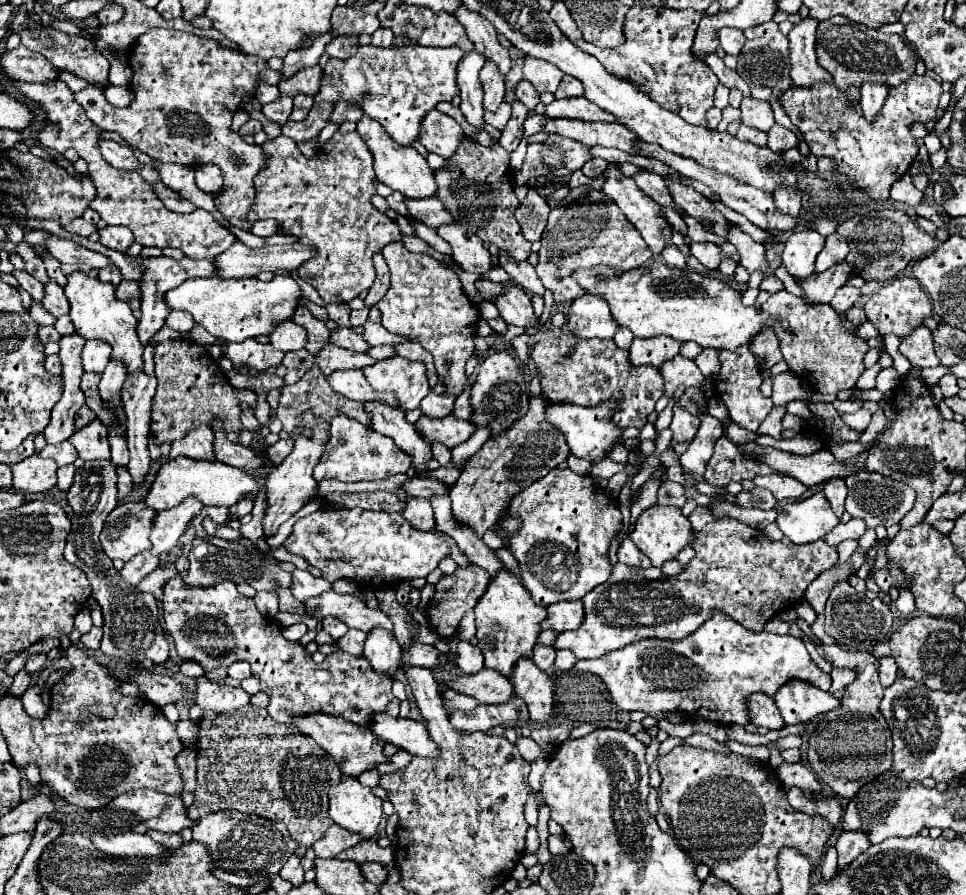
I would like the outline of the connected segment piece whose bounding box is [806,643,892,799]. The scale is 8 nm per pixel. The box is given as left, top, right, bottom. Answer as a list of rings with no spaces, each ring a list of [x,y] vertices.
[[[822,645],[826,661],[838,669],[856,671],[856,679],[846,687],[842,697],[844,715],[836,713],[836,719],[828,715],[808,735],[806,761],[810,769],[820,777],[832,791],[844,799],[852,799],[858,789],[892,767],[892,733],[886,719],[882,717],[878,703],[886,687],[878,679],[878,659],[862,651],[844,651],[840,645]]]

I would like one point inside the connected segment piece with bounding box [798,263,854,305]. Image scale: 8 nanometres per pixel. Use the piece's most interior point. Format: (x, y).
(817, 289)

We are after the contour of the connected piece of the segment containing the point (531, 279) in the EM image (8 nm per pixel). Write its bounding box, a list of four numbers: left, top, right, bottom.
[500,251,544,295]

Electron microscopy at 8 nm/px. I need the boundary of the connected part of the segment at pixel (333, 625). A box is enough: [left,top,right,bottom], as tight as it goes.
[322,619,348,641]

